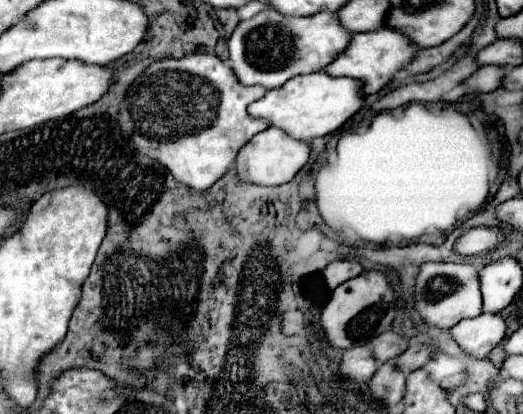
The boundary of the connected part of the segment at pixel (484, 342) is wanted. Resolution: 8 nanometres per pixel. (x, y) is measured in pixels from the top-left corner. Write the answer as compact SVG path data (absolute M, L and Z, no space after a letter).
M481 313L473 319L463 319L451 327L453 339L475 357L487 357L505 339L507 321L499 313Z

